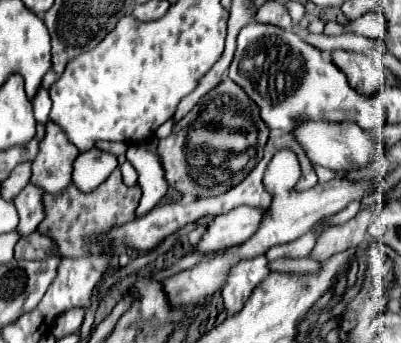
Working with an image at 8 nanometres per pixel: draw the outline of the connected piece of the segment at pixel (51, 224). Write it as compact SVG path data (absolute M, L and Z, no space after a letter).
M116 169L110 175L110 179L106 179L92 193L78 191L74 185L66 187L60 195L44 193L44 219L38 225L38 231L56 239L62 257L84 257L88 251L88 247L86 247L88 243L84 241L84 237L92 235L92 233L102 233L102 231L108 231L110 227L132 221L136 217L134 211L138 207L140 197L142 197L140 185L136 185L136 187L124 185L120 169Z

